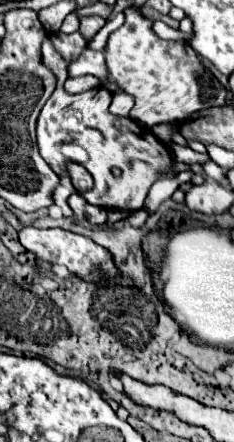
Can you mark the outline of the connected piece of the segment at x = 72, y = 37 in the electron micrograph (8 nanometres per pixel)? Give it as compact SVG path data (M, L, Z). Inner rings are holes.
M56 32L50 36L54 50L58 50L62 54L62 58L66 58L66 64L72 64L74 60L78 60L78 56L82 54L82 50L86 48L88 40L82 36L82 32L72 32L72 34L64 34L64 32Z

